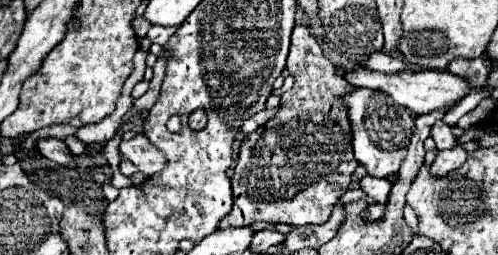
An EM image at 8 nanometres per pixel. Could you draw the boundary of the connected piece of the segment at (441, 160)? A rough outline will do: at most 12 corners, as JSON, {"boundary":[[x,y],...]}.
{"boundary":[[462,143],[438,151],[432,171],[442,177],[466,161]]}

